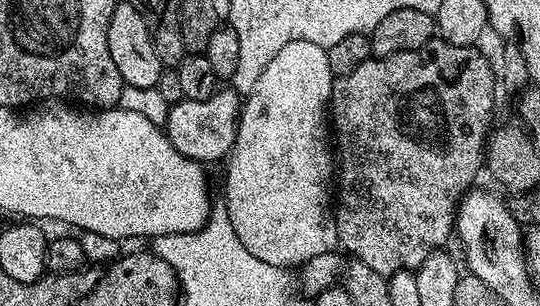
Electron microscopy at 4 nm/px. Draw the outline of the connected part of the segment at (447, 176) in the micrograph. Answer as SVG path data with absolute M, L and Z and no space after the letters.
M436 37L430 39L421 49L402 51L382 57L365 60L353 73L340 75L332 82L331 101L329 104L329 123L333 128L333 143L337 148L337 206L334 208L335 228L339 234L338 246L344 247L358 262L369 265L373 273L390 277L399 271L415 271L422 267L430 255L448 245L447 238L452 238L455 230L457 204L468 191L472 190L475 178L485 167L485 148L487 137L493 130L491 118L495 115L495 85L497 89L497 71L479 52L478 46L462 47L453 45Z

